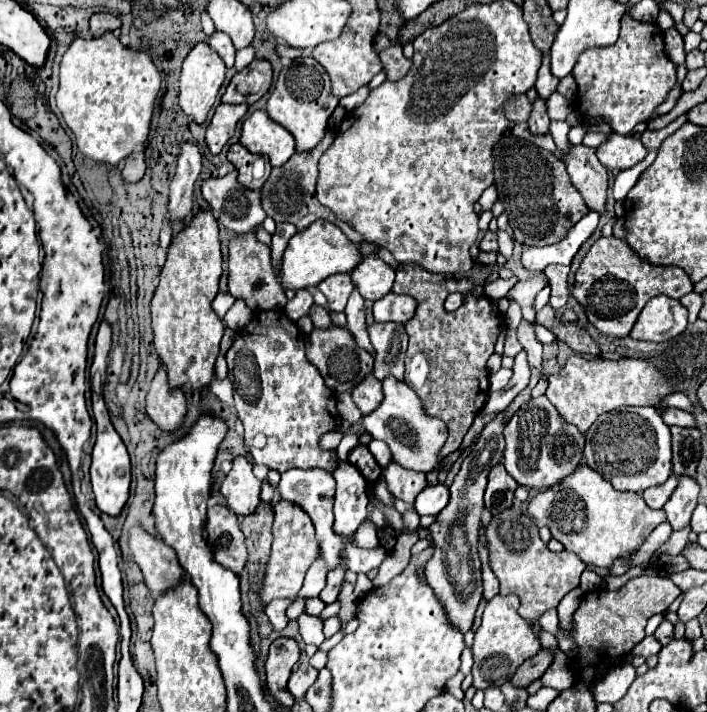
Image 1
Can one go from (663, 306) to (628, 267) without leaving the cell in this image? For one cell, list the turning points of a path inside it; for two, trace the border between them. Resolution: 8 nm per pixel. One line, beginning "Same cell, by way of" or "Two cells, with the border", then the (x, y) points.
Two cells, with the border (629, 336), (641, 311), (653, 297), (667, 296), (671, 297), (671, 299), (679, 300)

